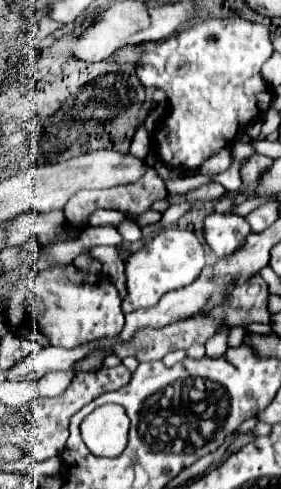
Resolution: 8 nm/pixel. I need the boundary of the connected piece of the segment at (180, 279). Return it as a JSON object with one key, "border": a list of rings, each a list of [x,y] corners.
{"border":[[[162,228],[148,244],[144,244],[138,252],[130,254],[126,260],[126,288],[128,294],[122,300],[124,314],[130,314],[140,308],[156,306],[156,302],[174,288],[192,284],[204,268],[204,248],[194,232],[182,228]]]}

